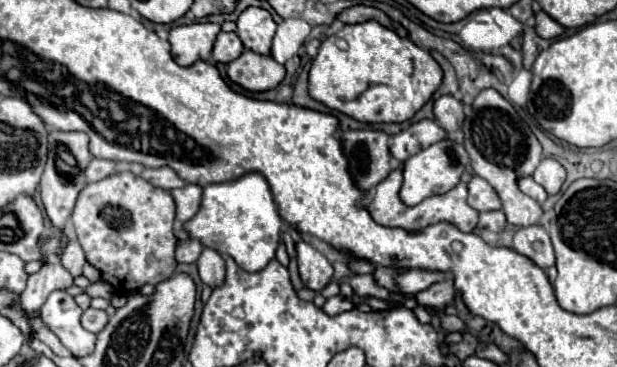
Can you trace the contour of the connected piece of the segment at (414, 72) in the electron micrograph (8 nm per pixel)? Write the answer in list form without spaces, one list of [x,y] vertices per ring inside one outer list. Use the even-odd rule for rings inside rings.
[[[365,21],[357,25],[345,25],[337,35],[321,41],[319,53],[309,71],[309,95],[329,109],[341,111],[357,121],[365,123],[401,123],[411,119],[437,91],[443,79],[443,71],[429,51],[417,47],[413,41],[399,37],[395,31],[379,25],[377,21]]]

